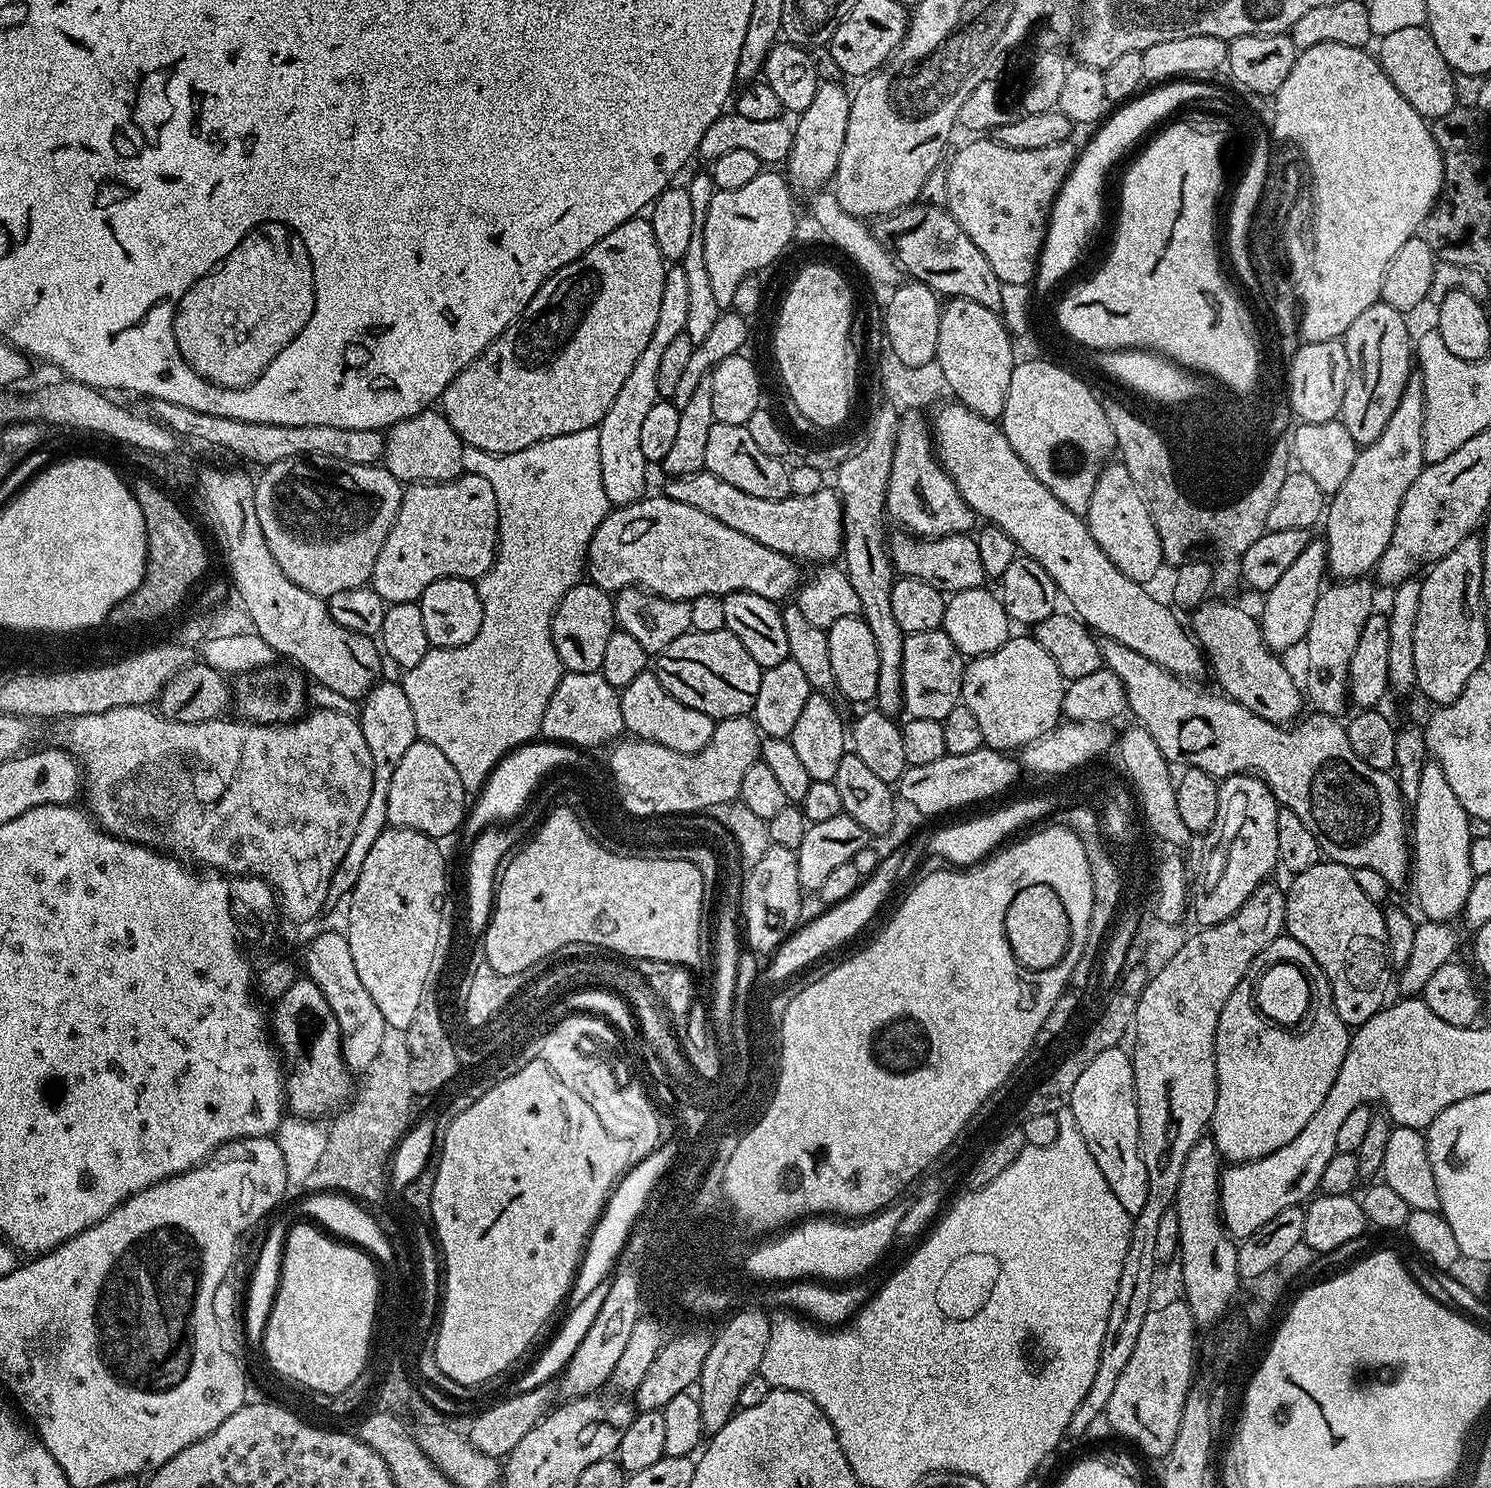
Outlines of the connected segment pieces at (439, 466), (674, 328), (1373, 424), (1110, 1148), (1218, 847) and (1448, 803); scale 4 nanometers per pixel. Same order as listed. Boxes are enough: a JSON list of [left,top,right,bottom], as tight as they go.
[[382,410,465,485],[598,310,687,505],[1339,302,1414,446],[1070,1046,1148,1217],[1190,774,1281,928],[1410,762,1474,922]]

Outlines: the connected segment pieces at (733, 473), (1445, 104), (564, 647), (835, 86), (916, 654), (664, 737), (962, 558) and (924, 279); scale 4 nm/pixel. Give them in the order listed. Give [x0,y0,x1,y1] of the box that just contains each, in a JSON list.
[[705,424,792,500],[1378,26,1456,122],[552,582,616,672],[786,82,852,194],[902,628,965,722],[620,670,717,754],[890,530,986,594],[883,206,1006,310]]

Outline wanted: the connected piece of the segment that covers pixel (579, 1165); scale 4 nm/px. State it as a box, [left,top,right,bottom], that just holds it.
[430,1060,626,1386]

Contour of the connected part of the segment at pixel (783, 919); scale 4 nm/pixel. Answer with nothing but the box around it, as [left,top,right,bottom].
[738,844,805,954]

